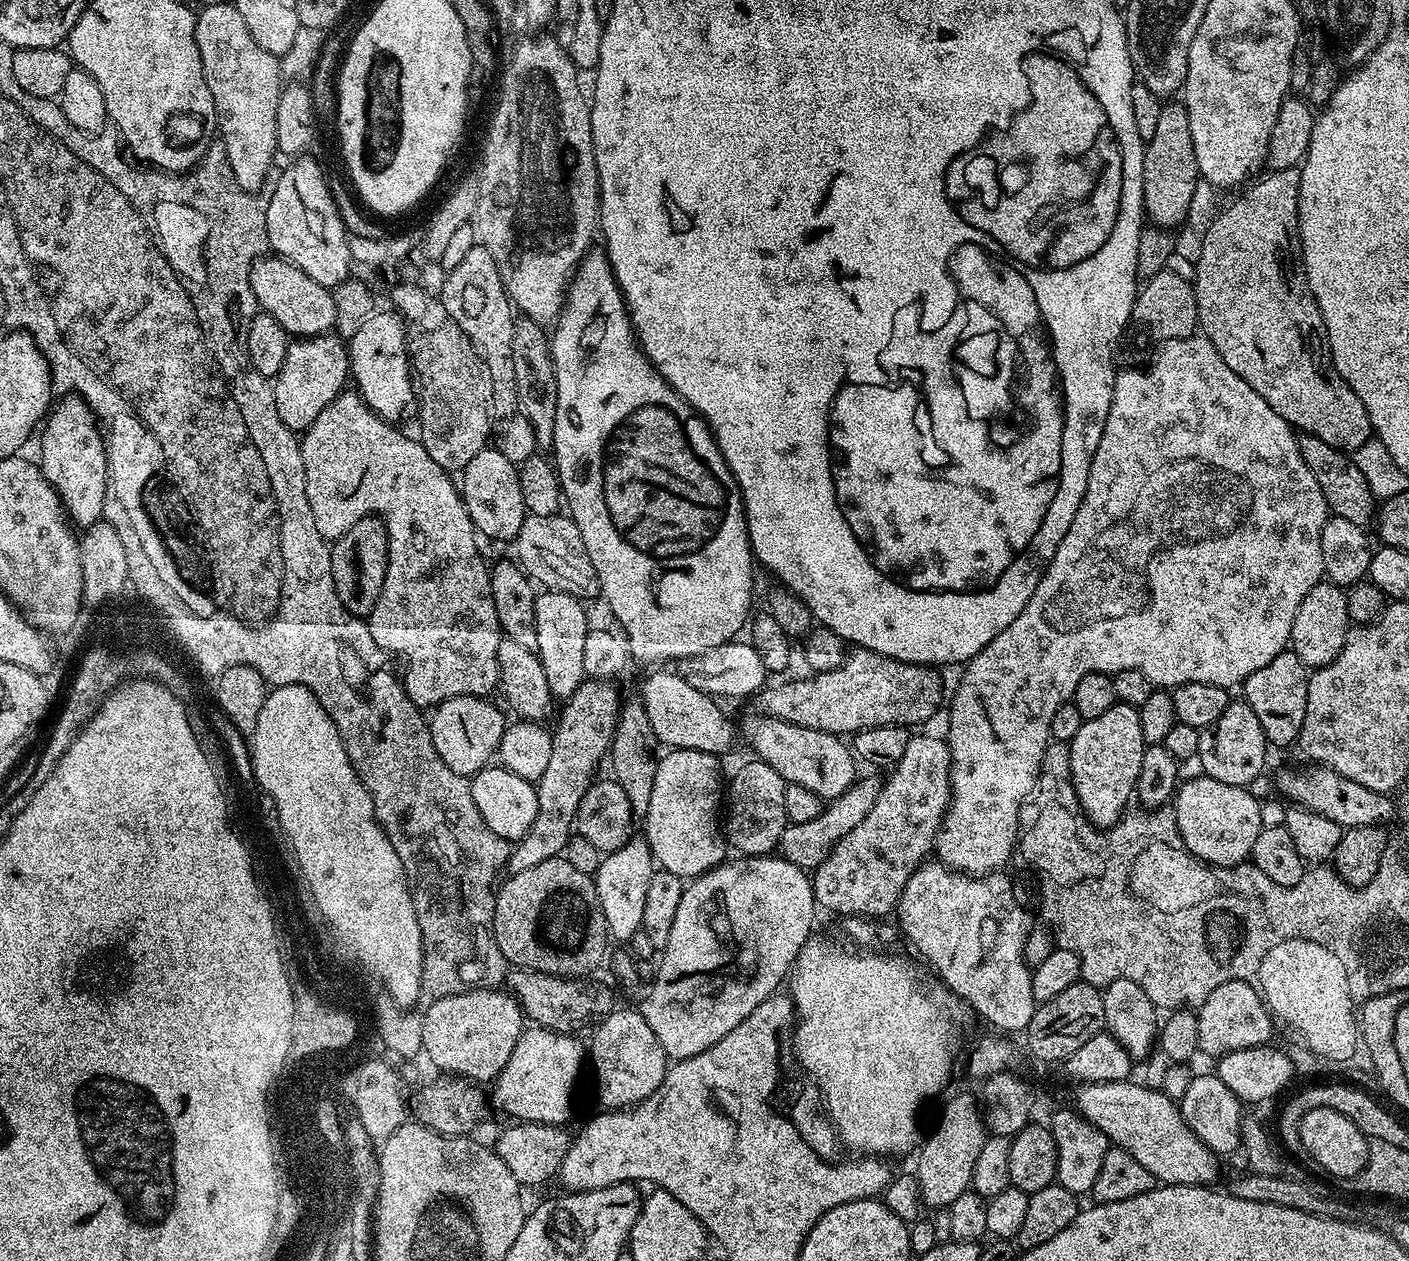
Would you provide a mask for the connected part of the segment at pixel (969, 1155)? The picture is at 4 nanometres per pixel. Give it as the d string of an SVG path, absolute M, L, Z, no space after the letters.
M960 1092L940 1112L940 1121L932 1133L927 1133L926 1139L919 1145L920 1157L916 1160L914 1175L918 1178L920 1187L920 1199L925 1205L928 1204L932 1210L947 1209L958 1198L958 1194L969 1191L974 1178L974 1162L978 1158L982 1146L988 1141L990 1133L985 1127L984 1113L977 1097L971 1096L968 1092Z

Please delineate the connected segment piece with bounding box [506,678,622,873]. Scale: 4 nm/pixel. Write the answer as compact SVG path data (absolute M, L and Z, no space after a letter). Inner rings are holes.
M585 679L580 684L574 695L563 701L560 712L560 721L552 732L552 749L550 750L550 762L542 773L542 778L536 781L536 793L538 794L538 814L535 816L531 829L527 832L513 849L508 858L507 869L511 873L520 873L522 870L530 869L531 866L538 866L550 858L563 853L566 842L572 839L576 826L576 818L581 815L580 803L596 776L596 767L609 755L609 748L612 745L612 737L616 732L617 720L620 717L622 693L616 689L615 683L606 680Z

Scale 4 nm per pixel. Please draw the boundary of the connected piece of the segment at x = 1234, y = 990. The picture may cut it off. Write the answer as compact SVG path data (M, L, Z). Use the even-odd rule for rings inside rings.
M1231 980L1222 982L1218 990L1210 994L1198 1005L1198 1042L1203 1055L1219 1058L1234 1050L1258 1048L1269 1043L1272 1036L1274 1017L1268 1011L1259 991L1249 981Z

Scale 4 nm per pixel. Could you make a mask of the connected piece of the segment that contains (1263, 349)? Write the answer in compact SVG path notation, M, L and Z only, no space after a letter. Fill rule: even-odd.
M1300 168L1278 170L1277 172L1269 171L1267 175L1261 175L1255 182L1249 183L1239 193L1241 196L1225 212L1218 213L1213 218L1212 225L1204 232L1204 241L1200 244L1200 257L1196 260L1196 276L1194 275L1196 305L1200 319L1198 328L1202 335L1214 346L1214 350L1218 350L1218 354L1222 354L1222 362L1226 362L1226 366L1230 366L1230 370L1234 370L1234 374L1238 374L1238 378L1242 378L1242 382L1246 382L1254 390L1258 390L1258 394L1262 394L1262 398L1266 398L1268 405L1287 424L1291 424L1297 433L1304 432L1313 435L1322 439L1327 445L1351 454L1358 450L1358 446L1362 446L1367 440L1373 439L1374 433L1370 414L1366 414L1366 406L1362 406L1362 400L1358 398L1358 394L1354 394L1354 390L1350 390L1348 383L1340 377L1338 370L1332 365L1332 353L1328 350L1328 332L1324 328L1324 319L1318 310L1316 300L1312 296L1308 279L1304 273L1304 259L1300 253L1300 215L1298 214Z

